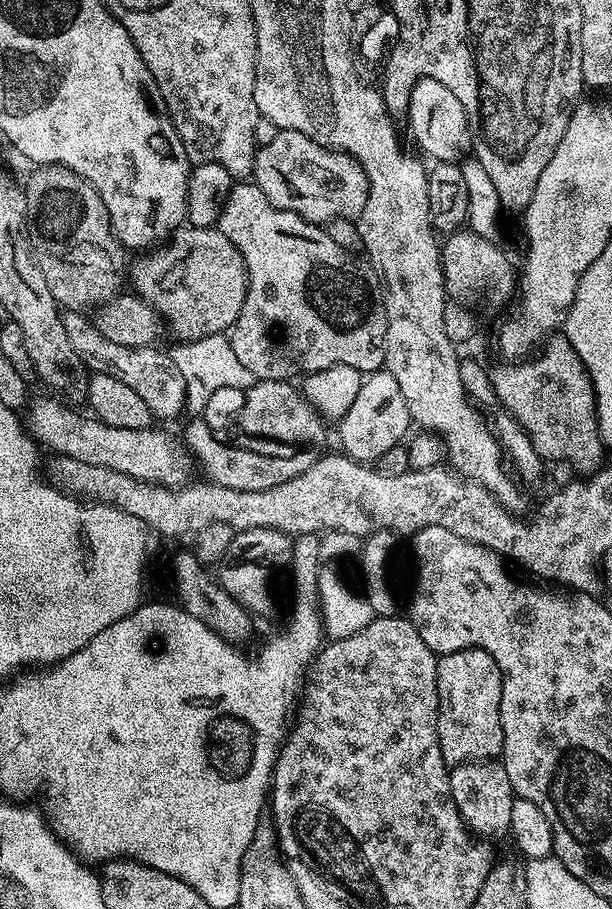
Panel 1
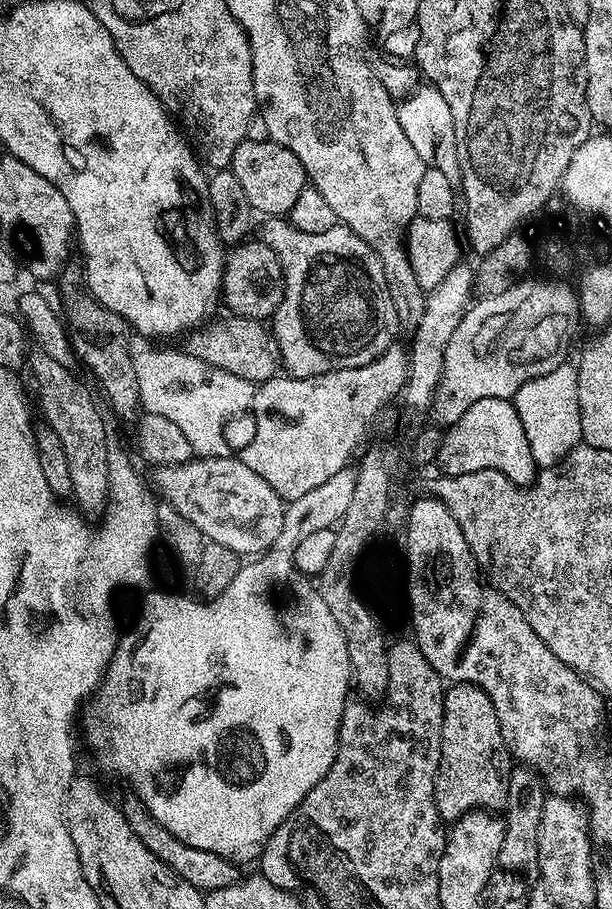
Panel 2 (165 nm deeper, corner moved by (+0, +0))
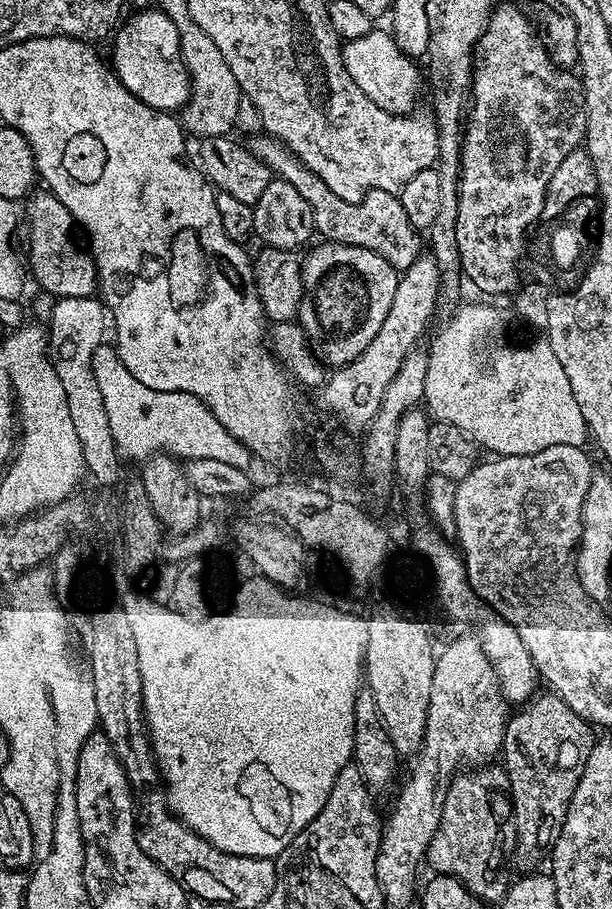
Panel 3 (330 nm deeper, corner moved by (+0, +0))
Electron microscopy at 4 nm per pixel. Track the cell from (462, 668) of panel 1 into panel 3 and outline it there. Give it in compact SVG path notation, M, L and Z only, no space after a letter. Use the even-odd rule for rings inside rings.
M480 766L476 769L477 772L468 772L463 776L463 774L457 774L453 777L452 781L449 784L449 788L446 790L445 794L445 804L442 806L441 810L441 822L440 828L433 836L433 840L428 846L428 854L426 857L426 864L428 864L433 869L433 873L442 875L442 876L455 876L457 880L461 882L471 881L471 876L484 876L488 872L488 863L492 860L492 855L496 852L496 839L500 836L500 820L508 820L510 816L510 789L508 786L508 772L504 769L503 766L496 766L496 768L488 768L492 766Z

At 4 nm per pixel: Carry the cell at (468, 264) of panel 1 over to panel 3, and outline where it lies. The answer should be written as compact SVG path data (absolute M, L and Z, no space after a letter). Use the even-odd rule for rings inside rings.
M259 134L246 140L246 146L268 169L273 177L290 182L306 202L310 202L310 210L314 210L314 222L317 233L325 241L337 244L349 244L370 250L382 258L391 268L403 270L408 268L422 255L420 248L421 233L406 218L406 210L402 210L402 202L393 193L386 190L367 192L361 200L343 200L305 166L291 150L273 136Z

